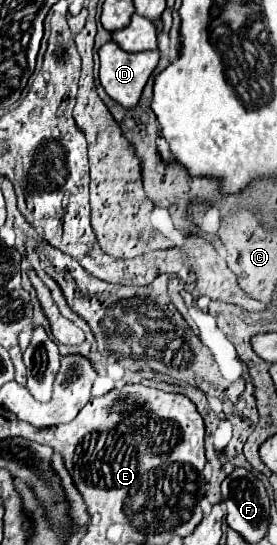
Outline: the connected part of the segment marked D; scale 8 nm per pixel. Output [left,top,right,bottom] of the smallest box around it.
[99,42,159,110]

